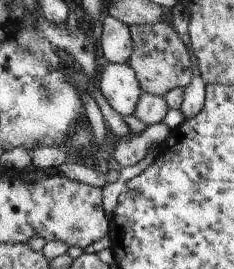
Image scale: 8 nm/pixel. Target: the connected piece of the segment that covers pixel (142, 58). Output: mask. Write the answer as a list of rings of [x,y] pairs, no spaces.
[[[166,23],[132,24],[127,26],[132,44],[132,51],[127,65],[134,72],[134,77],[143,93],[163,96],[174,88],[184,88],[191,80],[191,54],[177,36],[171,25]]]

